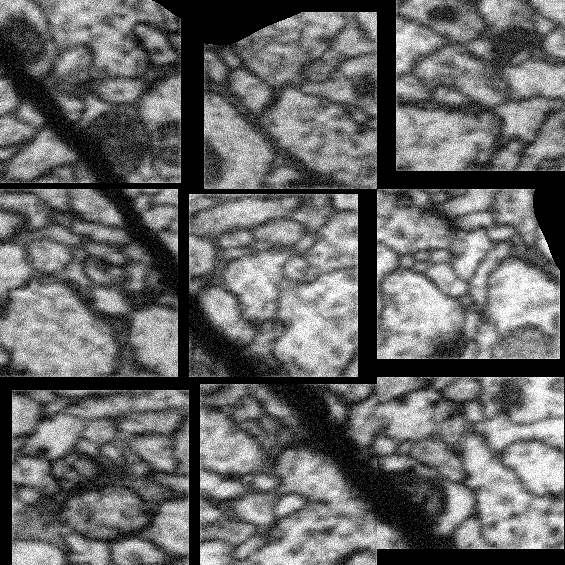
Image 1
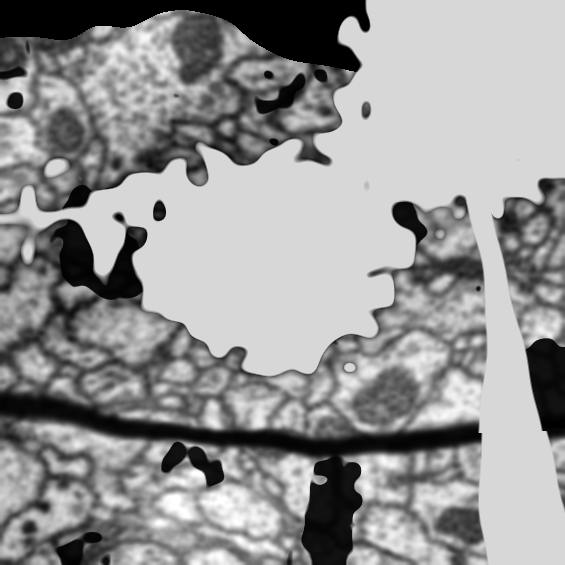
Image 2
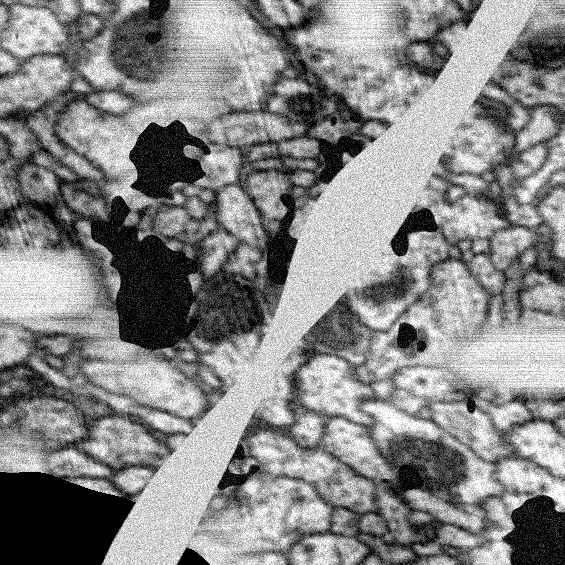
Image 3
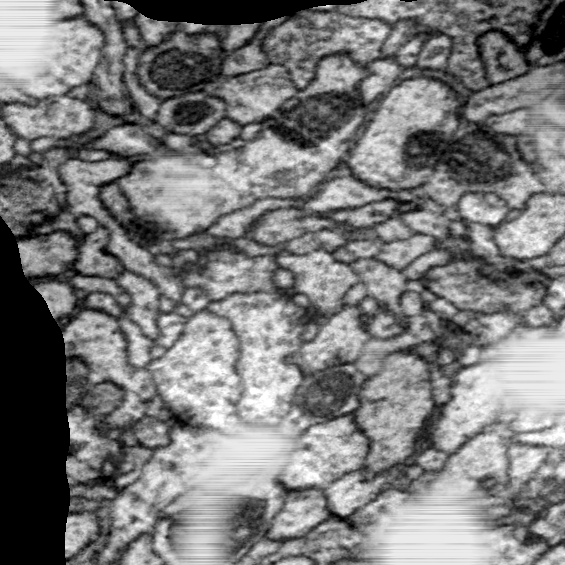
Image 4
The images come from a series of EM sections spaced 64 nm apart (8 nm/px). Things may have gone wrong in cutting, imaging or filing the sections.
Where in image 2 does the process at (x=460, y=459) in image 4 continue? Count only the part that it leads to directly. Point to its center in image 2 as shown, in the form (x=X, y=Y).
(x=231, y=506)

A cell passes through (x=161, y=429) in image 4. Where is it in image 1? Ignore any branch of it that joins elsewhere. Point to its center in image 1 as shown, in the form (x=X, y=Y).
(x=466, y=388)

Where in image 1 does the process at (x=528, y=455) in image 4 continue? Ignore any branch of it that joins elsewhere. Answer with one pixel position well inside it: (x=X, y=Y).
(x=156, y=450)

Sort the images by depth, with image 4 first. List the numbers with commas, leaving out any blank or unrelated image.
4, 1, 3, 2

